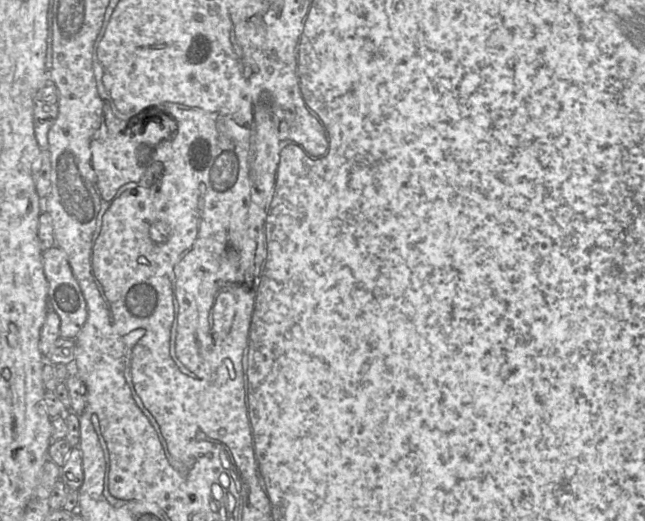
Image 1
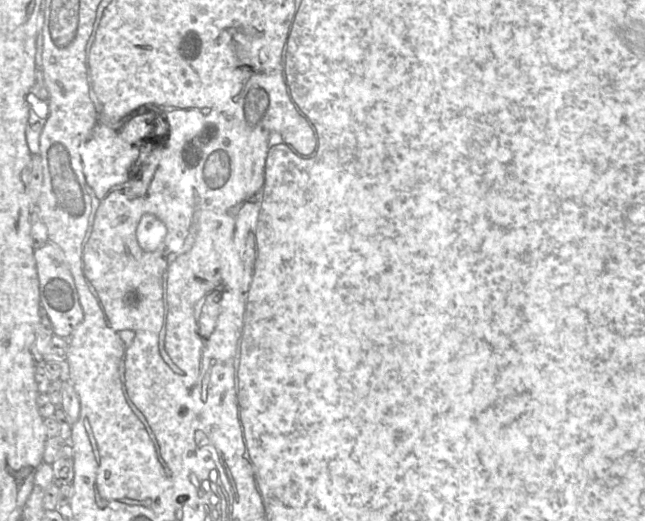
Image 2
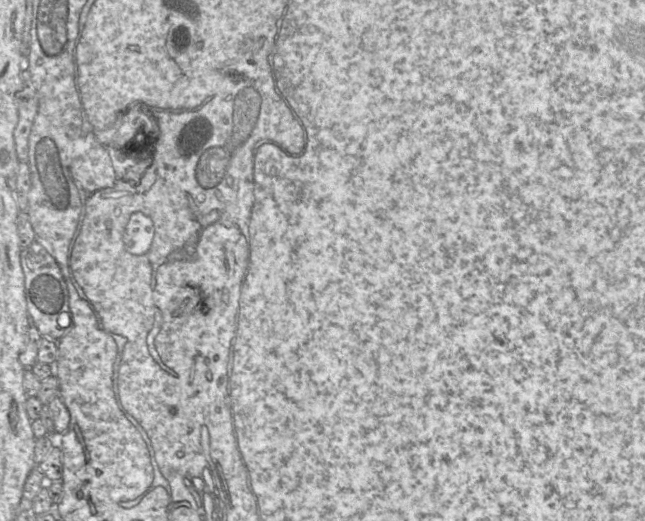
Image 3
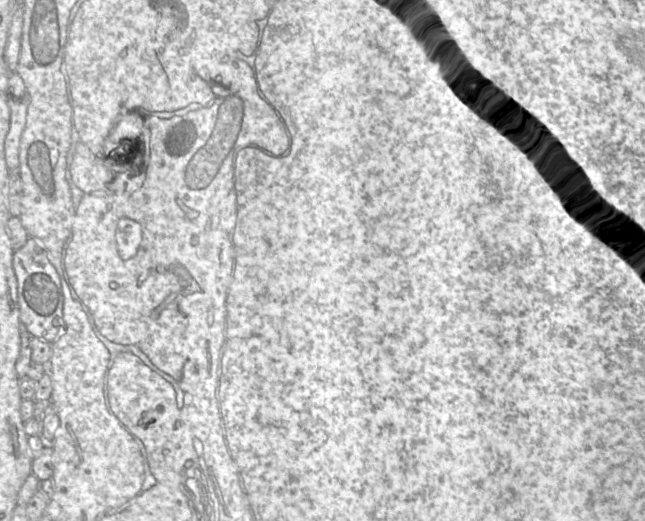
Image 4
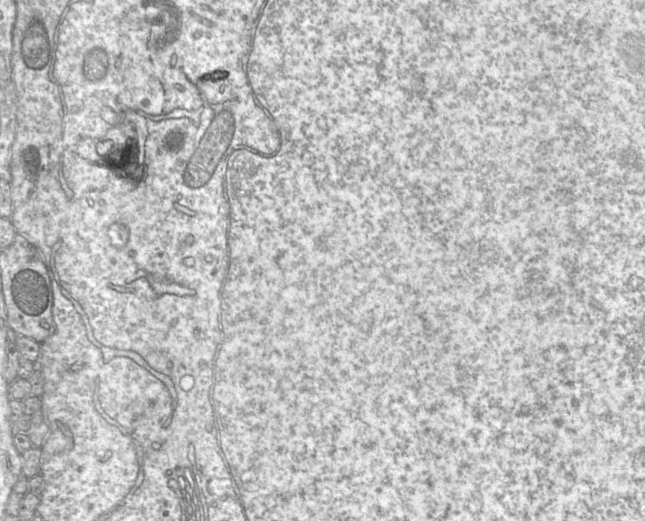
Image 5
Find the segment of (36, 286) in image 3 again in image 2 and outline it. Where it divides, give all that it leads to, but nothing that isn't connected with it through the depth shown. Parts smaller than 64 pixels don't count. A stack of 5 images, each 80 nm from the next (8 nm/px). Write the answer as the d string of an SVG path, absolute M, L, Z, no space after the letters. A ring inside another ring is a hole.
M47 242L33 253L39 285L39 304L52 324L54 336L69 339L83 319L83 309L73 277L60 250Z

